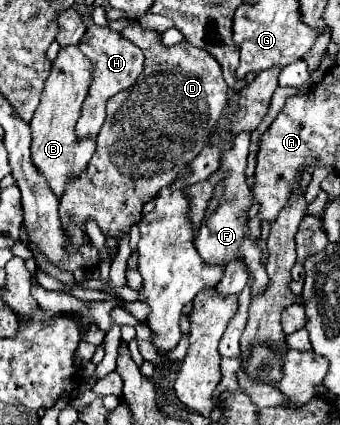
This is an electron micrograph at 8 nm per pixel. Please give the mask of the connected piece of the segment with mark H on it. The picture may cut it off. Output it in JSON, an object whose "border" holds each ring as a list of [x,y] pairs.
{"border":[[[89,26],[87,32],[83,34],[81,42],[79,42],[83,54],[89,56],[89,60],[93,60],[95,64],[95,78],[93,78],[93,86],[89,90],[89,96],[83,104],[83,112],[81,118],[77,120],[75,132],[77,138],[89,138],[99,134],[103,122],[105,122],[105,104],[111,96],[115,96],[121,90],[127,90],[129,86],[135,84],[135,80],[139,78],[139,74],[143,72],[143,52],[129,40],[125,40],[121,34],[109,30],[109,28],[101,28],[101,26]]]}

